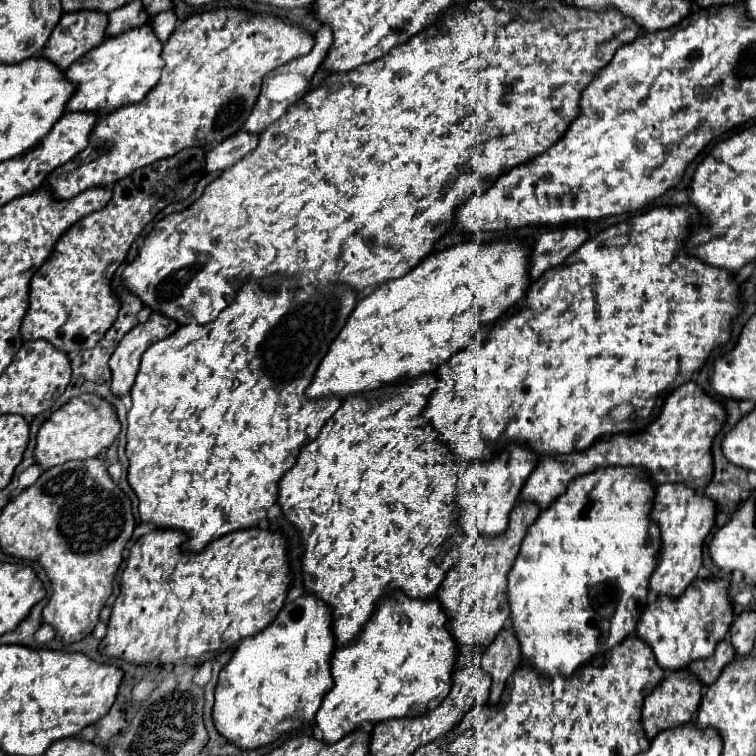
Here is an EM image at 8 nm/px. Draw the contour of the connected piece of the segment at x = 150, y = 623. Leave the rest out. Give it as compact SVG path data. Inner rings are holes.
M259 528L237 530L217 538L201 552L183 552L179 548L183 542L185 536L181 532L151 530L131 546L125 570L121 572L121 592L111 608L107 634L99 644L101 654L131 664L157 664L161 668L167 664L201 666L231 648L235 640L253 636L275 620L277 612L283 608L291 582L285 540L281 534Z

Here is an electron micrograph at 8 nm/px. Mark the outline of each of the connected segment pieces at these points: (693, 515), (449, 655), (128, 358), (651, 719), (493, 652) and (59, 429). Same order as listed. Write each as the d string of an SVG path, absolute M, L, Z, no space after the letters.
M663 484L655 490L655 500L649 516L661 530L661 548L655 572L649 578L649 590L677 598L695 580L701 568L703 542L715 522L715 502L703 494L699 496L685 484Z
M395 592L391 598L379 602L371 620L363 626L359 638L343 648L337 648L331 660L333 688L323 698L321 708L315 714L315 724L323 732L323 742L333 744L357 730L365 722L383 722L391 718L415 718L423 716L439 700L447 698L451 688L451 672L458 655L457 642L451 638L447 628L447 616L439 600L413 600L401 592Z
M151 314L149 320L141 326L135 326L131 332L123 336L123 340L117 344L115 352L109 358L109 368L111 368L111 392L115 396L125 396L129 394L135 374L139 368L141 354L155 342L171 336L179 326L171 318Z
M671 672L665 676L665 680L645 698L643 712L641 712L641 726L645 730L647 740L653 740L661 730L677 728L693 720L693 714L699 708L701 702L701 684L691 676L689 672Z
M503 628L503 632L495 638L495 642L485 650L481 658L481 666L489 672L493 686L491 686L491 696L489 696L489 706L495 706L501 698L503 686L507 678L515 672L515 668L521 662L519 654L519 642L513 634L511 628Z
M83 394L79 398L71 398L65 406L51 414L51 418L37 432L37 444L33 450L35 464L43 470L65 464L69 460L87 460L101 454L101 450L109 448L119 434L119 420L113 412L113 406L99 396Z

